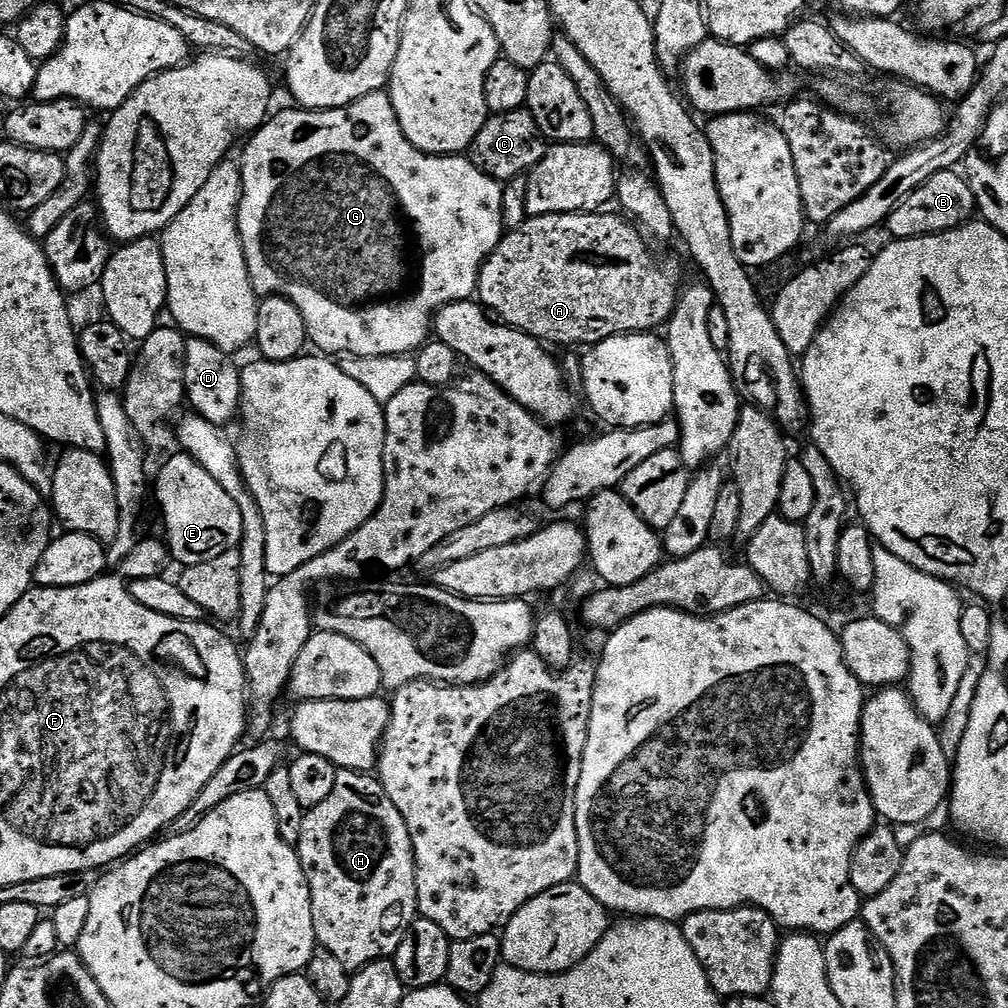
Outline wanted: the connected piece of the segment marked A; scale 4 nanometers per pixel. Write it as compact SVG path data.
M612 210L529 216L520 228L505 231L500 245L480 267L480 281L476 283L479 303L497 321L549 345L591 346L611 336L663 329L682 291L680 272L672 264L656 261L648 249L649 241L631 219L608 211Z

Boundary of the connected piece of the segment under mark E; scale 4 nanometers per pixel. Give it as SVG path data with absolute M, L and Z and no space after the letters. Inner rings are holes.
M179 455L170 457L161 466L156 484L154 480L154 504L156 500L164 519L167 549L171 559L175 563L177 560L180 566L210 562L210 558L218 558L218 554L226 554L226 550L239 545L242 514L234 498L230 498L230 494L226 494L226 490L222 490L192 456Z

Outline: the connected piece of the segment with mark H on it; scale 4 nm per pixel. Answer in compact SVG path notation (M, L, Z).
M337 771L334 790L326 802L307 809L302 822L302 838L295 844L300 865L310 886L310 906L316 943L330 950L350 974L375 960L395 957L406 930L418 918L416 910L416 859L398 806L390 802L375 775Z

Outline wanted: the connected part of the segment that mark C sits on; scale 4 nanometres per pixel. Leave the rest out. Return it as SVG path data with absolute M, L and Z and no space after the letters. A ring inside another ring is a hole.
M519 108L513 112L498 112L489 115L488 121L478 130L470 149L470 159L482 174L501 182L507 182L531 173L538 162L542 162L546 141L538 122L531 112Z

